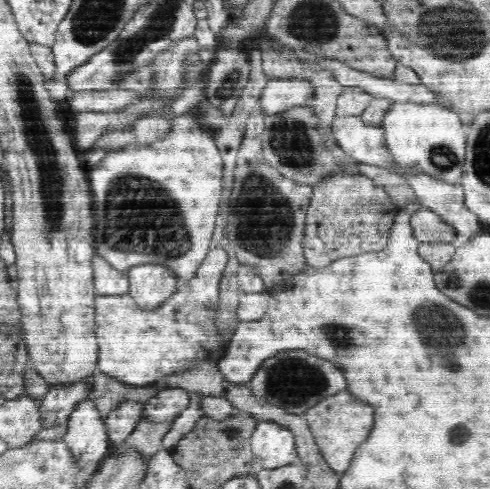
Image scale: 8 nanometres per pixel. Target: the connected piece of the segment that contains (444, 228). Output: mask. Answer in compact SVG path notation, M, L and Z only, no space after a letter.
M422 205L411 215L411 225L420 242L459 242L455 225L446 222L440 214L427 206Z

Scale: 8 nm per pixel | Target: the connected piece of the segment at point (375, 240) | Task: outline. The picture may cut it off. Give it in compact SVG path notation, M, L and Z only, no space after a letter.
M364 174L355 177L352 175L334 175L319 185L314 185L313 187L315 188L315 191L312 193L311 203L307 210L305 243L303 246L305 255L308 258L308 265L316 266L316 268L323 268L324 265L331 264L334 260L342 259L344 256L354 256L357 253L376 251L377 249L384 248L388 242L389 230L395 223L395 218L398 216L398 212L400 212L402 208L394 203L390 193L383 187L382 184L379 184L378 181L374 180L372 177Z

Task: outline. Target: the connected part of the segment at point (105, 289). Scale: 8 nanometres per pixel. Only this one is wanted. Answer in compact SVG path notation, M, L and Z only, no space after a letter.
M98 255L93 256L93 288L95 294L124 296L129 294L129 277L126 273L117 272L112 265Z

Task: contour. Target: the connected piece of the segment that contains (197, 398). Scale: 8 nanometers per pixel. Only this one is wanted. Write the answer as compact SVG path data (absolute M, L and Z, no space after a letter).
M191 392L191 396L189 397L188 407L182 411L176 418L175 423L172 428L164 435L163 445L166 451L171 451L179 442L186 436L189 432L195 429L196 424L200 422L205 416L203 414L204 411L204 400L206 400L206 394L202 394L201 392Z

